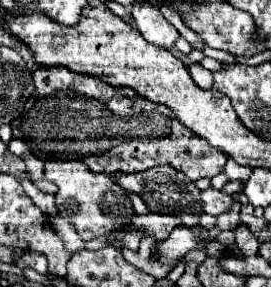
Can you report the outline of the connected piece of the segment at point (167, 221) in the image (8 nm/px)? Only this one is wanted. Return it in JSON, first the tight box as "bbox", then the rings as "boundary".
{"bbox":[130,214,182,242],"boundary":[[[148,214],[148,216],[142,216],[142,218],[134,218],[130,222],[130,228],[136,230],[136,228],[144,228],[148,232],[154,232],[154,238],[156,242],[158,240],[164,240],[168,238],[170,230],[180,226],[182,220],[176,218],[176,216],[164,216],[164,214]]]}

